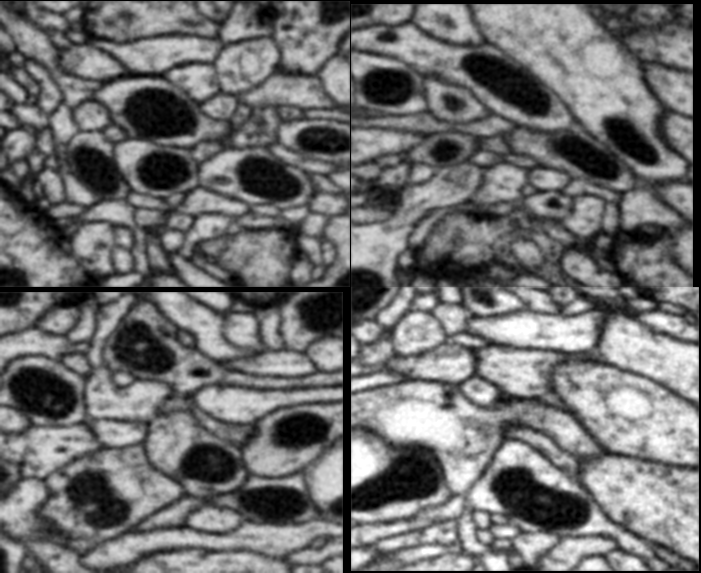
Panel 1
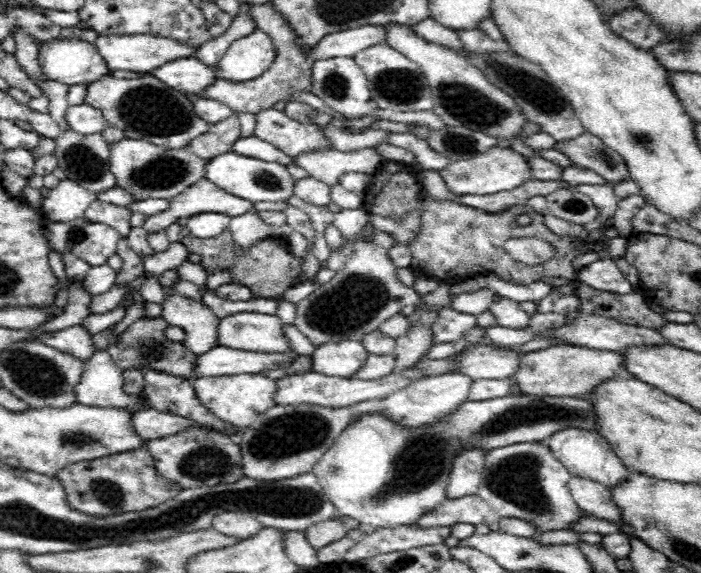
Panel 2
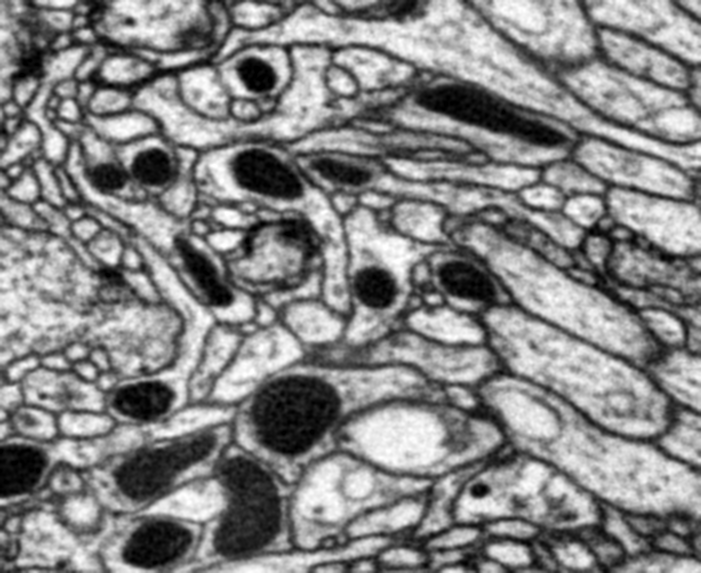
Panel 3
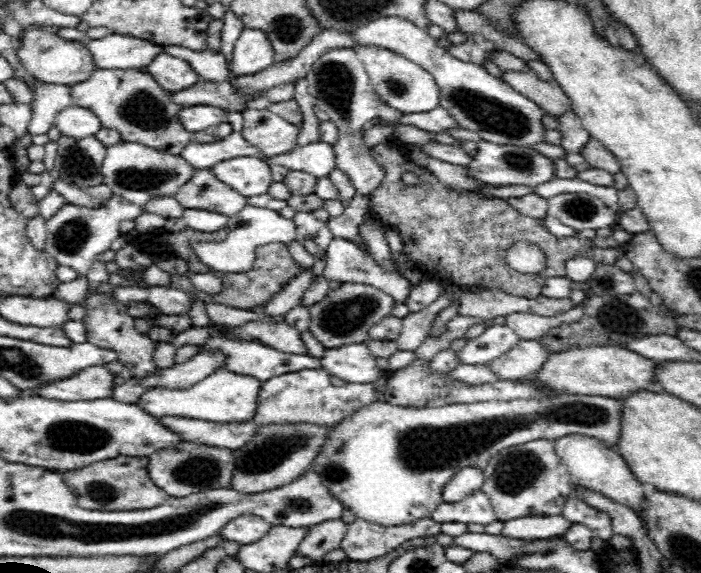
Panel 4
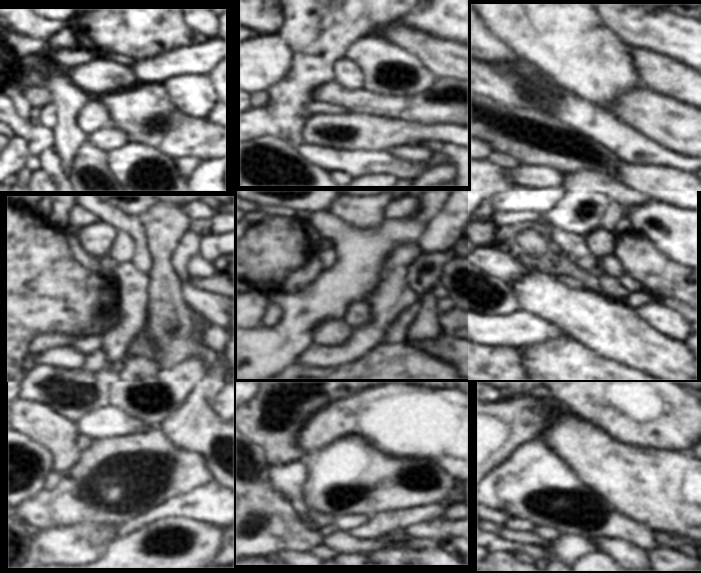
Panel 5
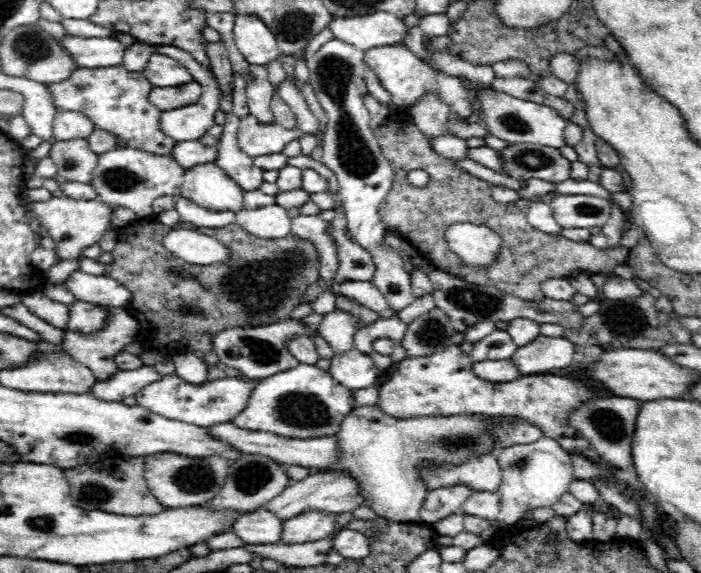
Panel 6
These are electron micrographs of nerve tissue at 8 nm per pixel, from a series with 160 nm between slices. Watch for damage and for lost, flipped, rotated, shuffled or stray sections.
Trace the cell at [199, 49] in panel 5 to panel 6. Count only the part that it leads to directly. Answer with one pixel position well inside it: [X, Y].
[87, 53]

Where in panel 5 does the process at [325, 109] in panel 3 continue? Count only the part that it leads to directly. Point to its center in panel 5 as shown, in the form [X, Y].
[329, 4]

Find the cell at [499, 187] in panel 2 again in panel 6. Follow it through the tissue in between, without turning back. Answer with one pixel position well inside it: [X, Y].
[523, 161]

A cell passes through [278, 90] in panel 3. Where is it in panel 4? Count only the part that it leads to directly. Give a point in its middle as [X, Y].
[253, 51]

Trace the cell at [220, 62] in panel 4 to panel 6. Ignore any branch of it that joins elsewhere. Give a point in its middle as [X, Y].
[186, 124]

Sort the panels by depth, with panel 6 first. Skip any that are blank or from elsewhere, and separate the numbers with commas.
6, 4, 2, 1, 5, 3

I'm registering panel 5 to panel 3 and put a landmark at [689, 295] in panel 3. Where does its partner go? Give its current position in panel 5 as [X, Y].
[685, 292]

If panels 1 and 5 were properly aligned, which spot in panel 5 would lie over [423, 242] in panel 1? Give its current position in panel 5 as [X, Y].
[435, 235]

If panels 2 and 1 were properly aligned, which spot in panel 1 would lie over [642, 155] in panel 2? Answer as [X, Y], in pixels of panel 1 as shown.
[633, 158]

